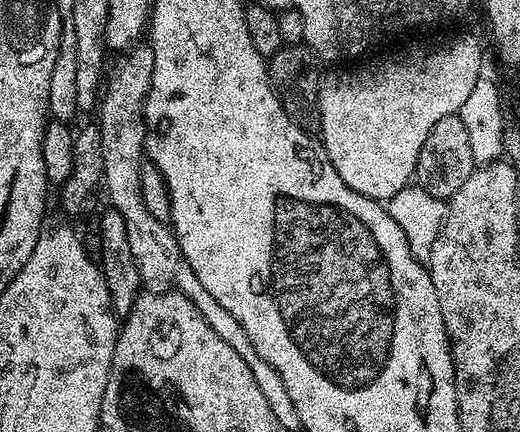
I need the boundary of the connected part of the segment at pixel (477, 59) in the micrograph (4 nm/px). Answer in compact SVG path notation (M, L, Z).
M462 34L455 42L434 46L423 58L418 54L386 58L379 70L374 66L362 66L359 70L327 73L318 93L322 121L320 141L328 152L328 160L332 160L332 168L340 172L340 180L344 180L348 188L379 200L388 200L411 185L420 148L424 148L428 132L432 132L432 128L436 128L436 123L444 120L444 116L459 113L461 105L468 100L472 88L483 74L482 46L474 34Z

